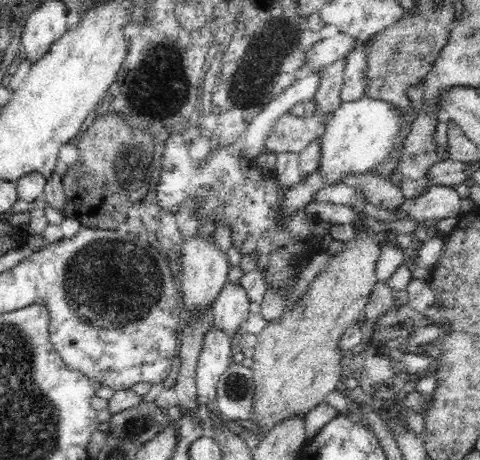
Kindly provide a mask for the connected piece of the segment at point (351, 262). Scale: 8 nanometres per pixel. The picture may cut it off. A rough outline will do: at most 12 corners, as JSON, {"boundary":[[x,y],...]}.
{"boundary":[[358,232],[257,334],[258,440],[341,387],[339,338],[378,282]]}

